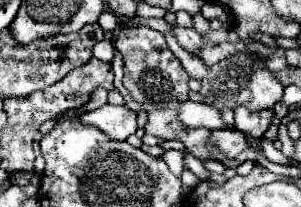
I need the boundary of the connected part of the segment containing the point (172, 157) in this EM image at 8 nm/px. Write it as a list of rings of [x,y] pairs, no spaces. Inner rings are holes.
[[[167,150],[161,160],[165,160],[169,164],[169,170],[175,174],[175,176],[181,176],[181,170],[183,170],[183,156],[181,152],[177,150]]]

